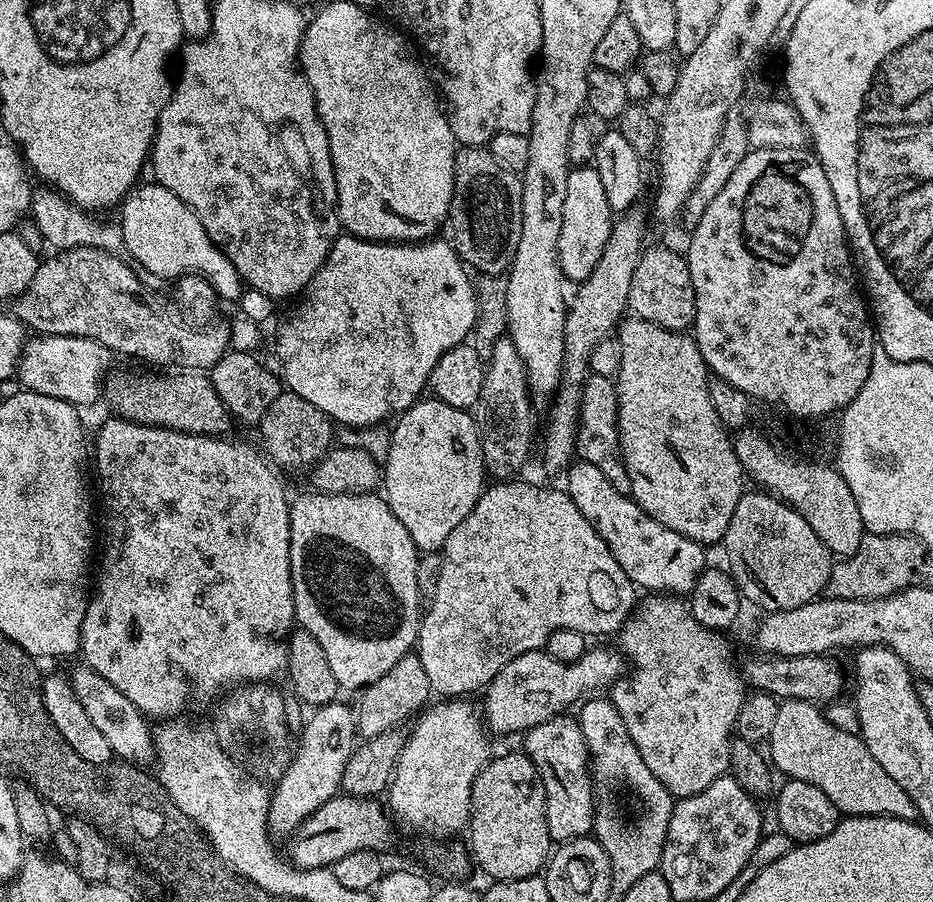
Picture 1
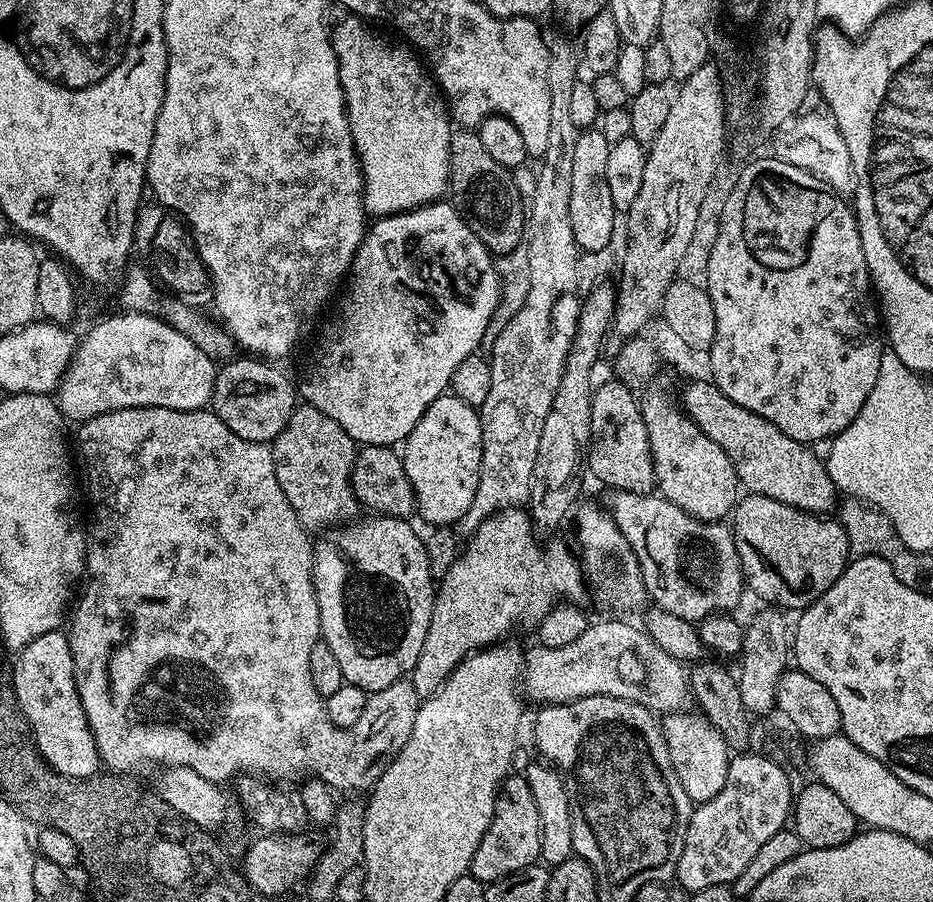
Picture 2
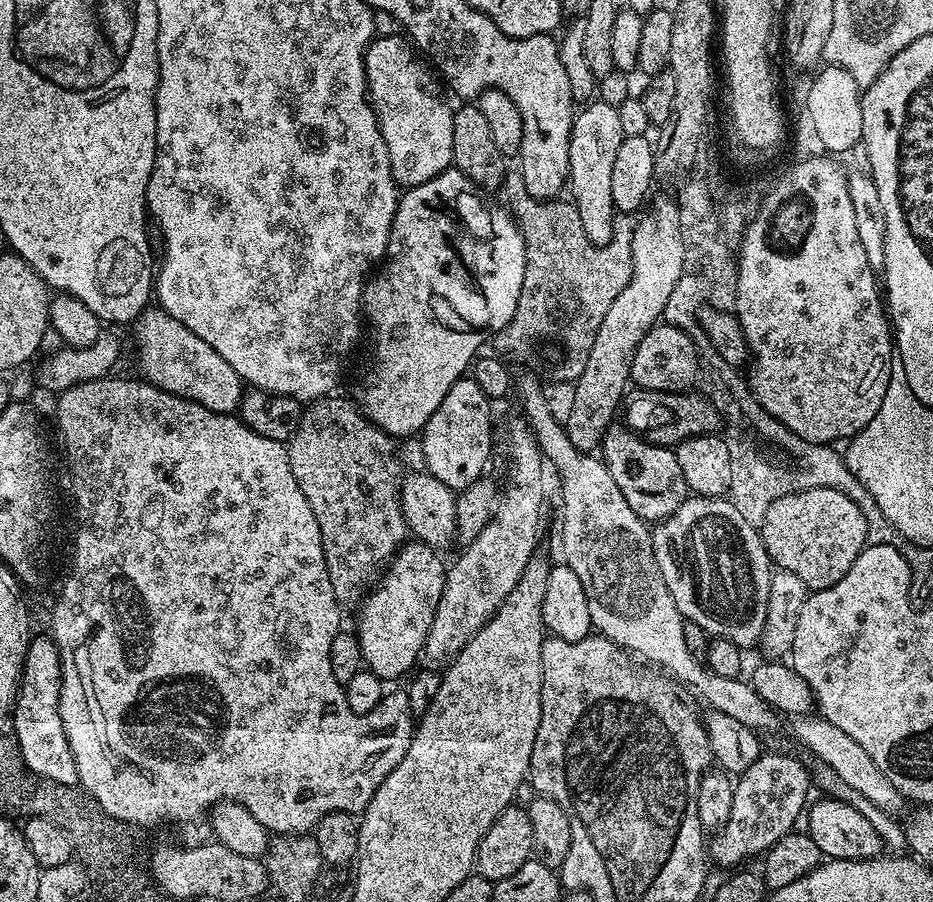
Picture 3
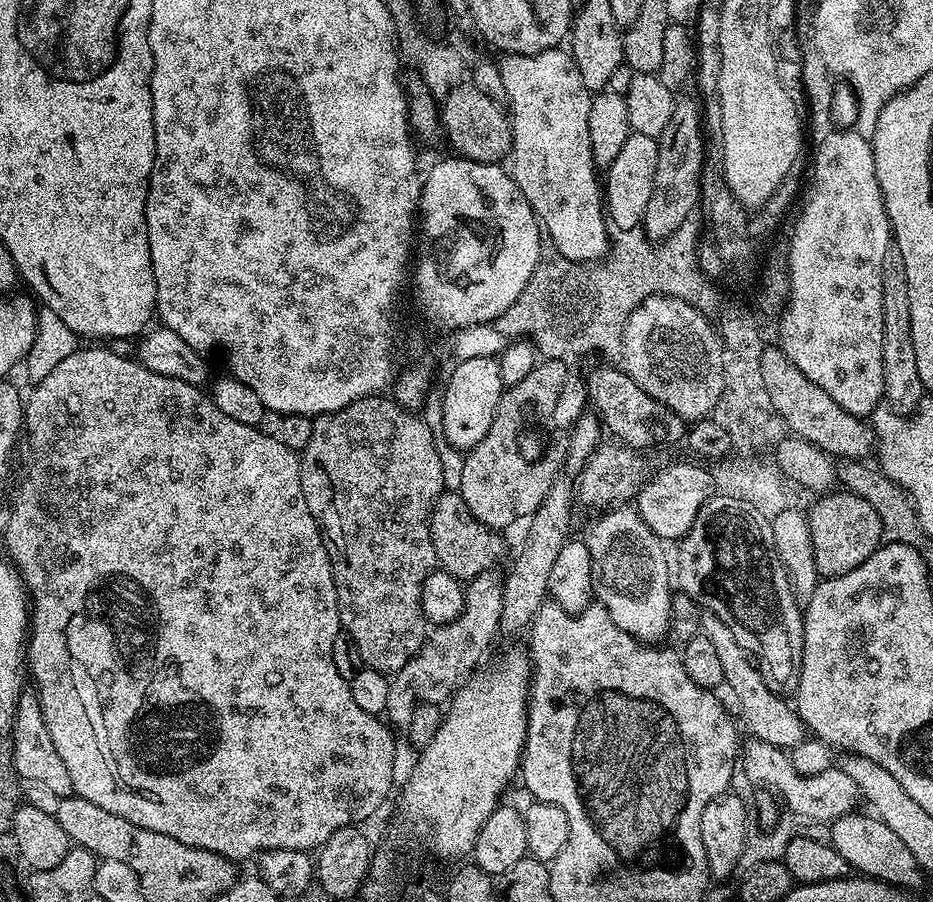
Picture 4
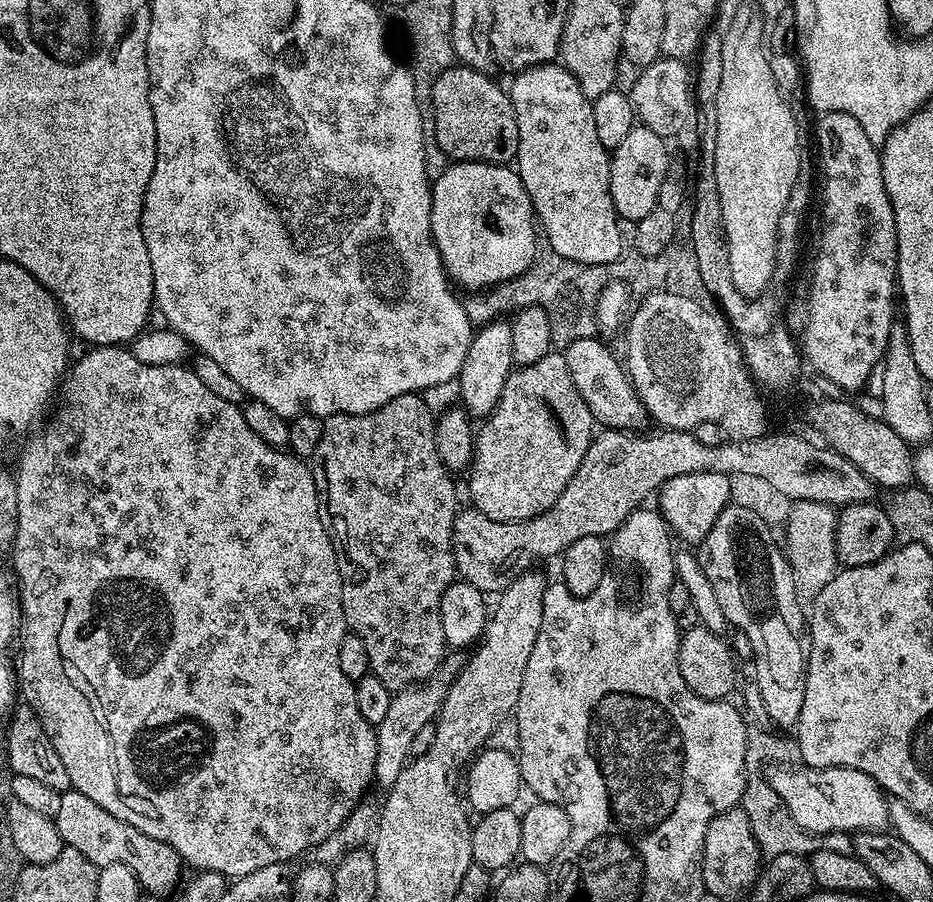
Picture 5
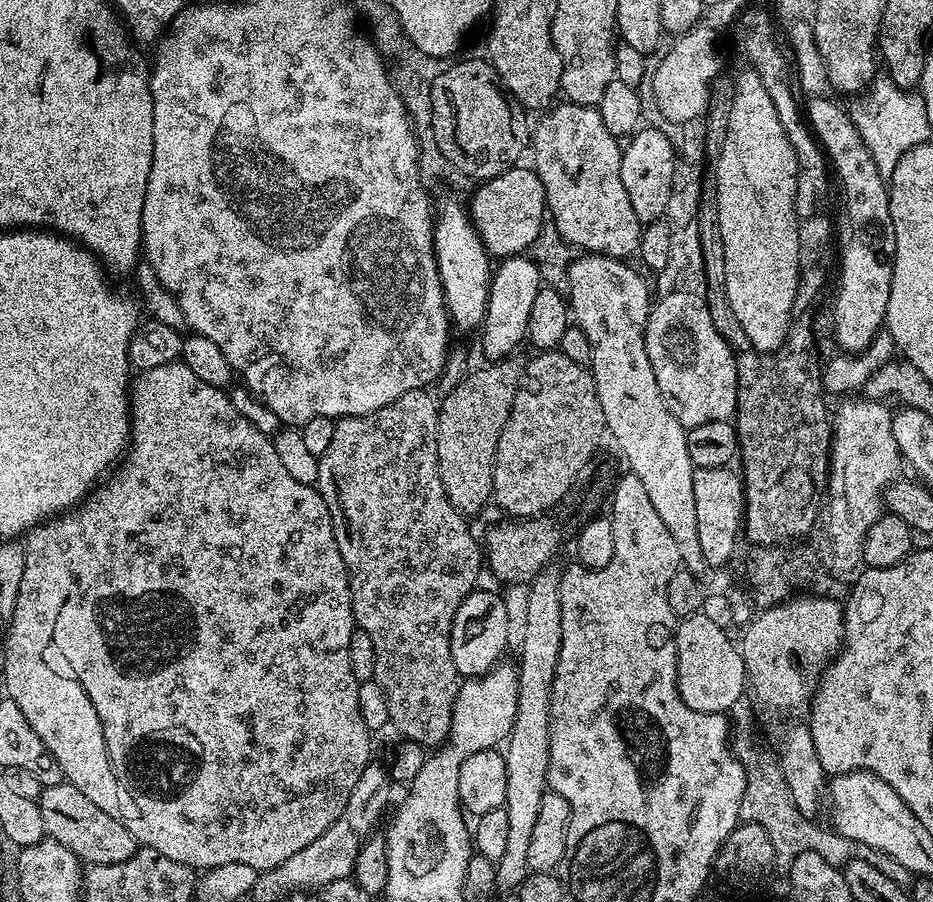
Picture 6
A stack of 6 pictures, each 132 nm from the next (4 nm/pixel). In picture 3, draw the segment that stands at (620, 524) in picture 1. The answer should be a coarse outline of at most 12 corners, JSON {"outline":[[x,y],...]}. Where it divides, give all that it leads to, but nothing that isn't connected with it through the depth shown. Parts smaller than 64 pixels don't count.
{"outline":[[728,498],[651,529],[674,606],[755,649],[774,565]]}

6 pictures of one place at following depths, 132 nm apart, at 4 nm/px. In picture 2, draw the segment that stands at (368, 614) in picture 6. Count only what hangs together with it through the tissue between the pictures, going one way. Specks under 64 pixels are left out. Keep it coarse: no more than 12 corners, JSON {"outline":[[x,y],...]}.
{"outline":[[301,403],[270,447],[304,528],[355,521],[358,445]]}

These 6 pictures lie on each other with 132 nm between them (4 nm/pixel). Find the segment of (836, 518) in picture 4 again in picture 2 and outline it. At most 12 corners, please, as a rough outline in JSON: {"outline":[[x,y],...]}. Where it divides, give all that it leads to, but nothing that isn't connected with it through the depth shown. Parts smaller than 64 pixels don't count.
{"outline":[[748,494],[747,591],[807,608],[850,563],[839,519]]}

